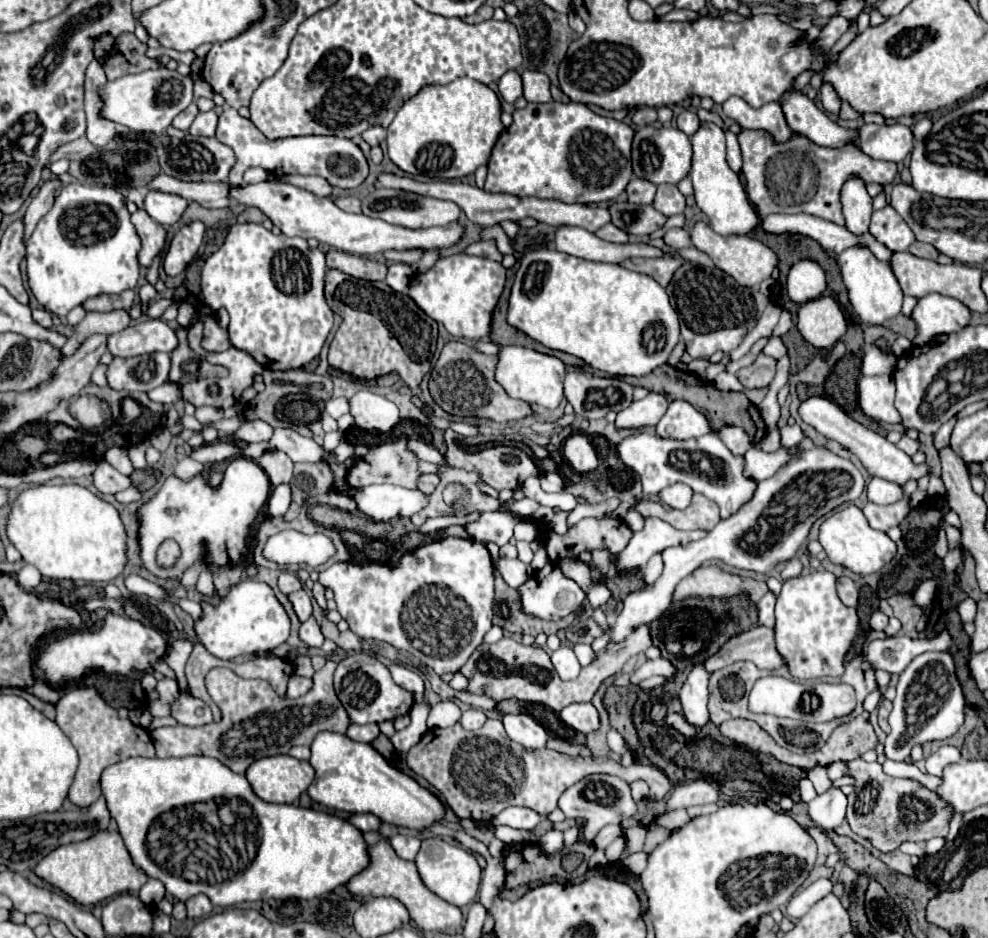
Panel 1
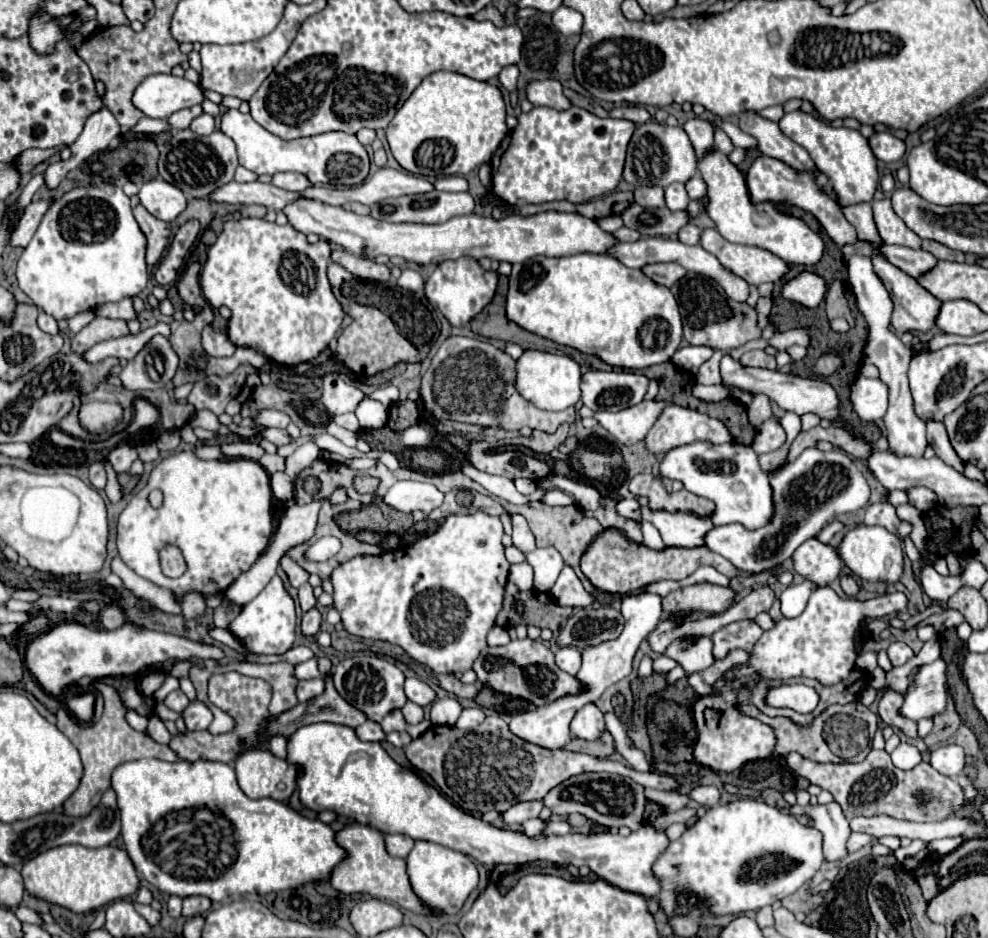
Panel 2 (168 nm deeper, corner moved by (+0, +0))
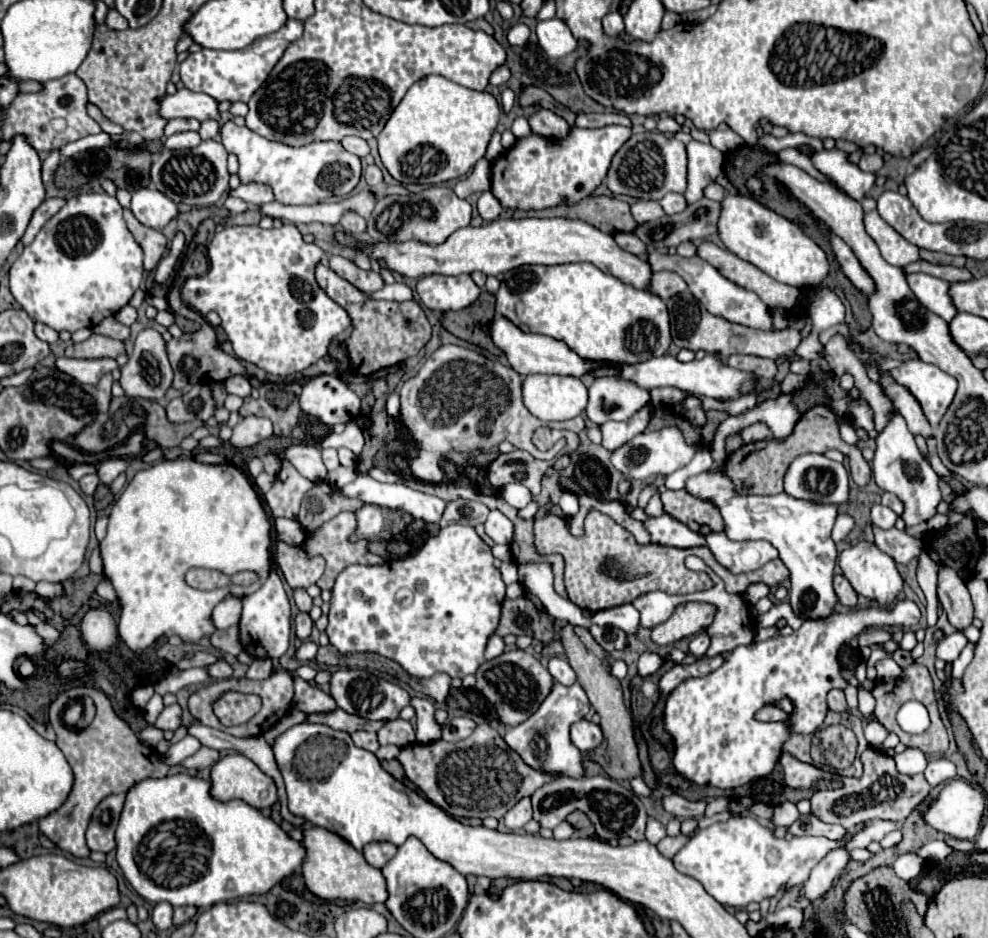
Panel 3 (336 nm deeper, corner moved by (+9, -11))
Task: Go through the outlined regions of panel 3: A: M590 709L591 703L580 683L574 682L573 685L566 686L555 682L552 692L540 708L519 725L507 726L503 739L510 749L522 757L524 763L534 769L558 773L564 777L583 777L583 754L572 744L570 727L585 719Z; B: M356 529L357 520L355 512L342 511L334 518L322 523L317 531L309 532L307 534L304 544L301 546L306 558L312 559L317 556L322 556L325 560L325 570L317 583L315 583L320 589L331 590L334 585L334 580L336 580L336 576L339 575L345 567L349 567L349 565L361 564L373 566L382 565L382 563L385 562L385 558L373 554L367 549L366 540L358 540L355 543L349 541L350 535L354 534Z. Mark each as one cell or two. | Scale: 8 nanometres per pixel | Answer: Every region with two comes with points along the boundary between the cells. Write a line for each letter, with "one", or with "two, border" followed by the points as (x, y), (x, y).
A: one
B: one

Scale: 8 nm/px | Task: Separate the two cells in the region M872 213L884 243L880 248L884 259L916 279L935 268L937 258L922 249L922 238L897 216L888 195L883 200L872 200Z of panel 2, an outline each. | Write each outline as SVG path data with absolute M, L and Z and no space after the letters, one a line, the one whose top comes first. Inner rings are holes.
M888 195L883 200L872 200L872 213L884 244L906 246L912 250L922 249L922 238L897 216Z
M883 244L880 253L893 266L916 279L927 274L938 264L937 258L923 249L912 250L906 246Z

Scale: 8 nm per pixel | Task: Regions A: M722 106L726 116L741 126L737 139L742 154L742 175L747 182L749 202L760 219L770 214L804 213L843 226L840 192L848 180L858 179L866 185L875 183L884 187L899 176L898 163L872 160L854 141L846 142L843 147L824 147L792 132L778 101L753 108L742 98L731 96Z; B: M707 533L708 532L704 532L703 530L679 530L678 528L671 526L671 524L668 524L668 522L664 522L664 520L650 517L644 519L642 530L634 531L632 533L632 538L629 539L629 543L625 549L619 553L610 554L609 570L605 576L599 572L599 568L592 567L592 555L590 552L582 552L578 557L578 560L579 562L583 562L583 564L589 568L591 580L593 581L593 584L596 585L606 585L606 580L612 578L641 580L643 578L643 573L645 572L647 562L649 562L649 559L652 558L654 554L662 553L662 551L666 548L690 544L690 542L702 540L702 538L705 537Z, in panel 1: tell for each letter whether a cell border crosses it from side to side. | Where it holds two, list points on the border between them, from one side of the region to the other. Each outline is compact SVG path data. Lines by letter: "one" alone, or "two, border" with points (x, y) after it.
A: two, border (741, 127), (763, 129), (778, 141), (784, 141), (789, 138), (792, 132)
B: one

